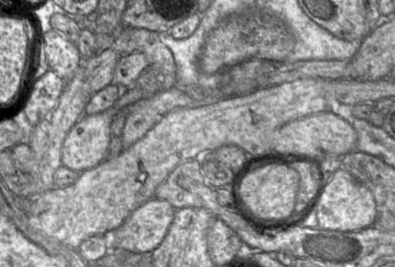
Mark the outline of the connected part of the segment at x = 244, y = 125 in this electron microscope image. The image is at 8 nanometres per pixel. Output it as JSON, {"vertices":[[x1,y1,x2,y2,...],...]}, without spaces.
{"vertices":[[301,78,301,79,297,79,294,81,274,85,271,87,258,89,256,91,243,94,243,95,223,97,218,100,212,100,210,103,203,105,203,106,199,106,199,107,184,107,184,108,174,109,166,113,165,115,163,115,157,121,157,123,144,135,144,137,142,137,140,140,138,140,129,148,124,149,117,157,112,158,112,159,105,159,102,163,100,163,96,167,81,172,76,182,69,186,54,187,36,196,34,198,34,203,31,207,31,210,28,213,26,213,28,217,28,223,33,230,43,235,46,235,48,237,54,238,60,241,61,243,63,243,64,245,67,245,71,248,78,250,78,247,80,246,81,242,84,241,86,238,93,236,93,235,103,235,108,231,112,231,118,228,135,209,137,209,142,204,144,204,145,202,147,202,148,200,154,197,156,188,168,177,168,175,179,164,183,163,186,160,194,159,195,156,199,152,205,149,216,151,221,146,226,146,226,145,237,145,241,147,247,154,262,154,262,153,268,153,268,152,273,151,271,150,271,135,281,126,293,120,301,119,301,118,310,116,312,114,317,114,317,113,321,113,321,112,328,110,327,100,326,100,325,91,324,91,324,83,326,81,330,81,330,80,322,79,322,78]]}

